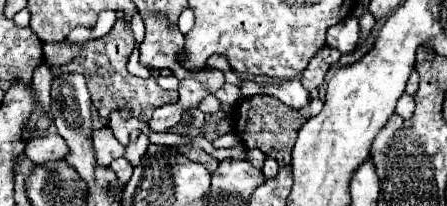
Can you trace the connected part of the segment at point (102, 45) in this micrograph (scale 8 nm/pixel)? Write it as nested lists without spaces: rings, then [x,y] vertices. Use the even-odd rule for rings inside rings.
[[[117,20],[109,34],[81,44],[79,54],[73,56],[71,62],[67,62],[63,66],[51,66],[51,74],[55,78],[63,76],[63,74],[71,74],[71,72],[73,74],[83,74],[85,80],[87,80],[91,102],[97,108],[103,126],[109,126],[111,112],[119,112],[123,108],[129,110],[141,122],[149,122],[155,108],[159,108],[163,104],[169,104],[169,102],[177,102],[179,96],[177,96],[175,90],[163,90],[153,78],[143,80],[143,78],[129,76],[127,62],[129,62],[129,56],[131,56],[133,48],[135,48],[135,38],[133,38],[133,32],[131,32],[131,24],[125,22],[125,20]]]

